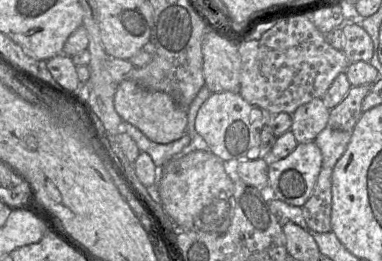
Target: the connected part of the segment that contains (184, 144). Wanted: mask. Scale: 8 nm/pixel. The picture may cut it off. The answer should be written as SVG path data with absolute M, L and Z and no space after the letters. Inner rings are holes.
M123 121L119 125L119 134L127 133L136 143L140 152L150 155L157 168L162 168L171 159L190 150L191 138L187 132L181 138L168 144L159 144L148 139L138 128Z

